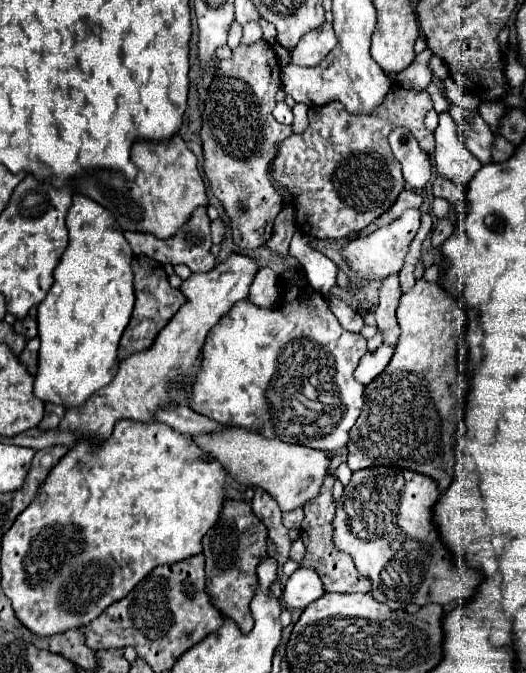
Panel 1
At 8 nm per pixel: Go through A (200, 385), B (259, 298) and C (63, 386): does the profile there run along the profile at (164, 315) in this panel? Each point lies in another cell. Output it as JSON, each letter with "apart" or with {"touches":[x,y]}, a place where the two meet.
{"A":"apart","B":"apart","C":{"touches":[132,309]}}

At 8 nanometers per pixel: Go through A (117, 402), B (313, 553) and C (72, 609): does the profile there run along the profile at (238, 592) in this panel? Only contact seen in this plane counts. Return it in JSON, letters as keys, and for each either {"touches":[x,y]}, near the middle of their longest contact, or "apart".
{"A":"apart","B":"apart","C":{"touches":[212,525]}}

